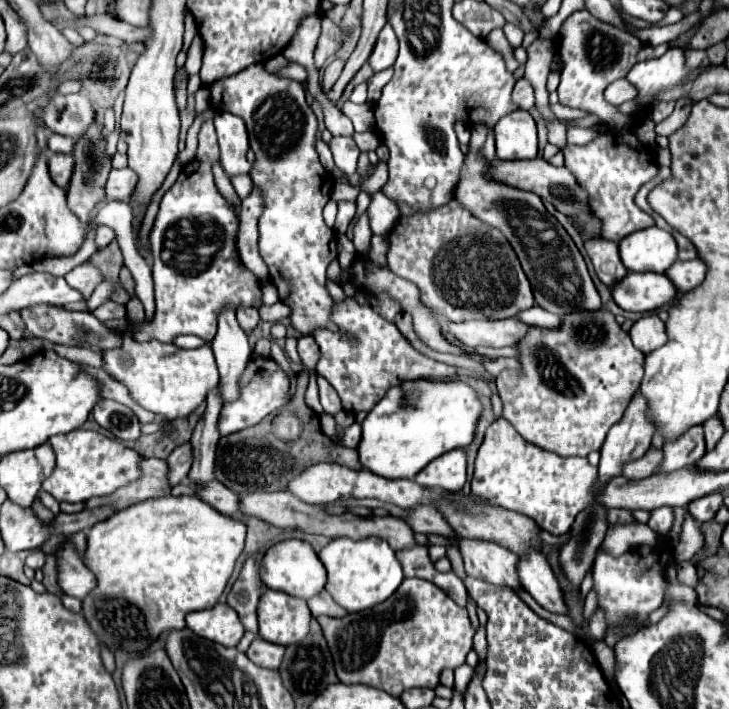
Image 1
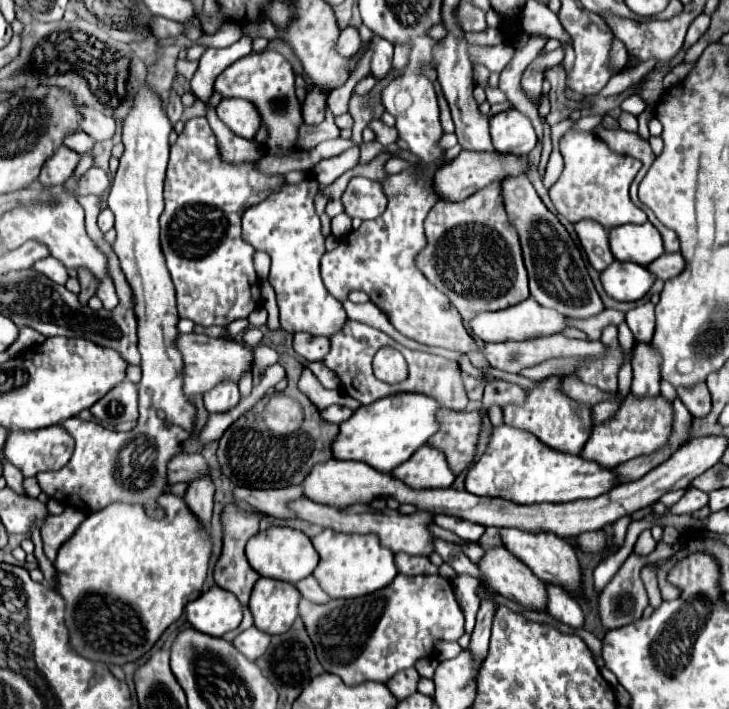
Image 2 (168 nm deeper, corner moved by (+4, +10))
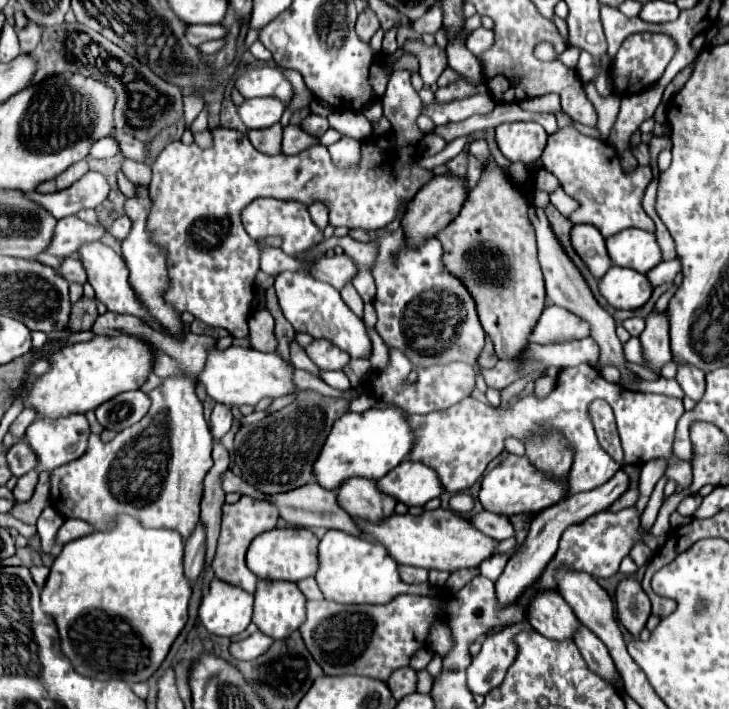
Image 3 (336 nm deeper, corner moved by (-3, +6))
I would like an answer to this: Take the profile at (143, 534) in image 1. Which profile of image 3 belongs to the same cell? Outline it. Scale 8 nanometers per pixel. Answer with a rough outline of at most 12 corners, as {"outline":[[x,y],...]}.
{"outline":[[118,516],[40,600],[94,680],[146,682],[188,620],[176,530]]}

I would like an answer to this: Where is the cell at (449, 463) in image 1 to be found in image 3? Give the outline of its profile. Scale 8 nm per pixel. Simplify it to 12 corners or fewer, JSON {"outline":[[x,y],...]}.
{"outline":[[404,460],[376,488],[406,506],[442,494],[432,468]]}

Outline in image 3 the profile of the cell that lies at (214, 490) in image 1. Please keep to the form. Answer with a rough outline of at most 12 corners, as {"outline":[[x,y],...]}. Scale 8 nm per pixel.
{"outline":[[316,482],[268,496],[300,528],[362,536],[334,490]]}

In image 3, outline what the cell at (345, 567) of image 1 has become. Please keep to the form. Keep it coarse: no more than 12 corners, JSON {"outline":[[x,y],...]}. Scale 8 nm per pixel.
{"outline":[[328,530],[316,582],[338,604],[386,604],[404,584],[398,564],[370,540]]}

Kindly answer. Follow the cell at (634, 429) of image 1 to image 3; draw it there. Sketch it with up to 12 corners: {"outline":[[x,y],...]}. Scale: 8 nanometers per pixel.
{"outline":[[650,312],[640,336],[650,368],[672,360],[668,314]]}

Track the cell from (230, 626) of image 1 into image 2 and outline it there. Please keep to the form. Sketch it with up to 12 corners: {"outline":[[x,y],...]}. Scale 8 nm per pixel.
{"outline":[[219,586],[185,608],[189,624],[223,636],[241,624],[239,600]]}

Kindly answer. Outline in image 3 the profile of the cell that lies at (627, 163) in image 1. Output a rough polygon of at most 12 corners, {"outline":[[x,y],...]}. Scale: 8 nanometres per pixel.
{"outline":[[572,126],[540,160],[604,238],[654,232],[650,166],[626,174],[610,144]]}

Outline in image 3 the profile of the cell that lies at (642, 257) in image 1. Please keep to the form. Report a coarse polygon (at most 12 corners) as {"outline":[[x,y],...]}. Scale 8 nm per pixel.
{"outline":[[638,228],[606,238],[616,266],[648,272],[662,262],[654,234]]}

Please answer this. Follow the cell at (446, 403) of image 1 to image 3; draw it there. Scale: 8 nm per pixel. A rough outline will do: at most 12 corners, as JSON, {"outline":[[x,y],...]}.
{"outline":[[400,408],[336,420],[316,482],[378,480],[414,444]]}

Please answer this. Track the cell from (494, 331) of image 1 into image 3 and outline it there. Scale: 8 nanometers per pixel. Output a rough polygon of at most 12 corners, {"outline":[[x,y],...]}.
{"outline":[[544,308],[530,342],[588,338],[588,322],[566,308]]}

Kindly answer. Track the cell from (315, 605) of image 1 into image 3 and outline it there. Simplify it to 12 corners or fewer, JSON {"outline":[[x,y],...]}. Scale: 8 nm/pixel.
{"outline":[[314,578],[298,582],[308,600],[324,598]]}

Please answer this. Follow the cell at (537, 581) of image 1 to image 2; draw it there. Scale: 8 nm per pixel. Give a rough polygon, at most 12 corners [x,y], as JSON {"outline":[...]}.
{"outline":[[557,584],[547,586],[547,612],[581,628],[577,600]]}

